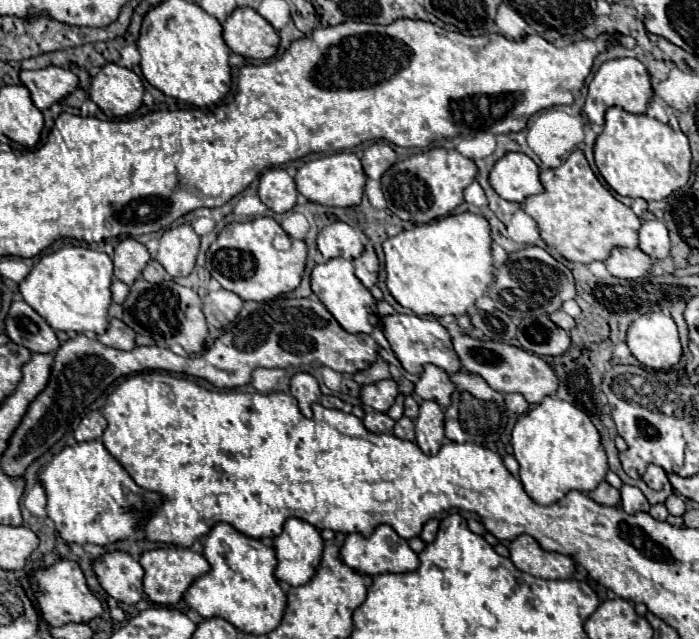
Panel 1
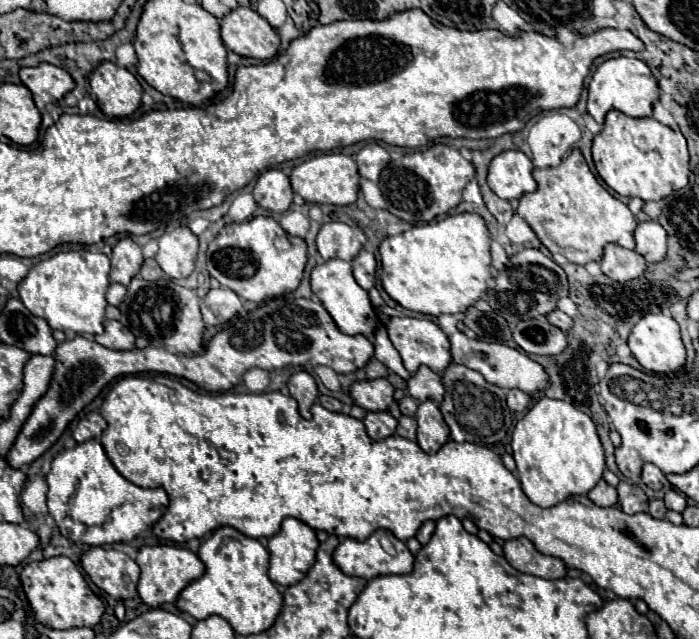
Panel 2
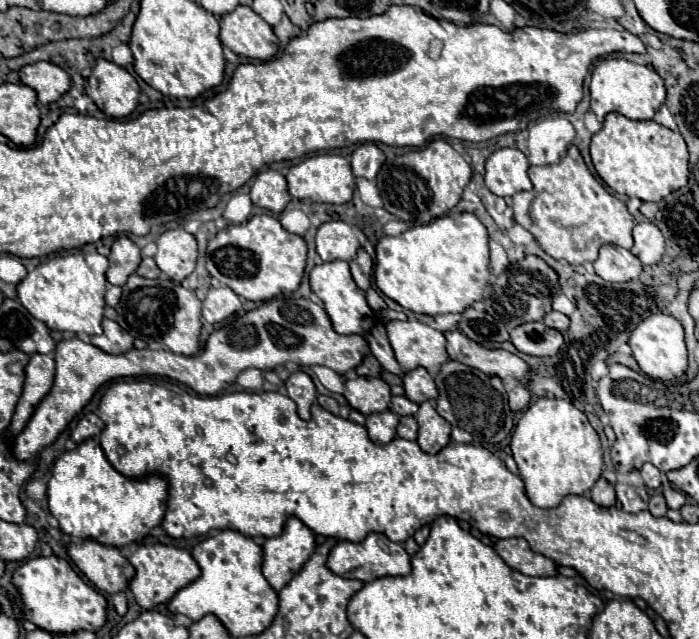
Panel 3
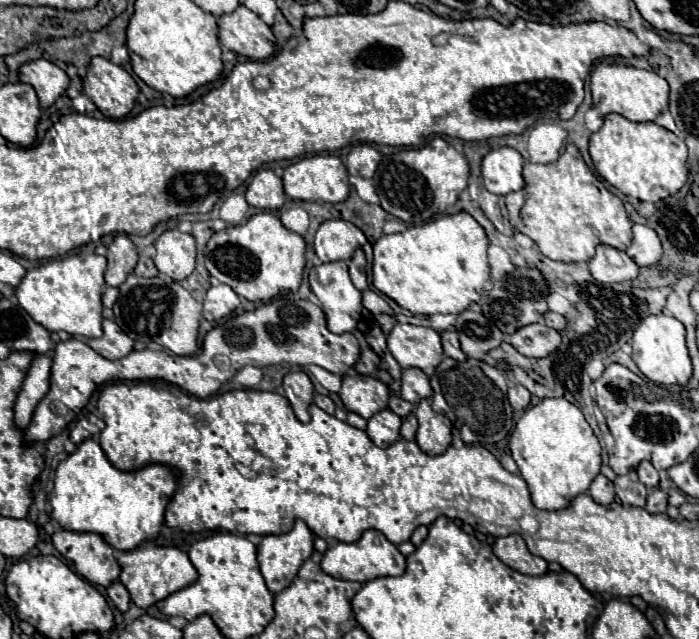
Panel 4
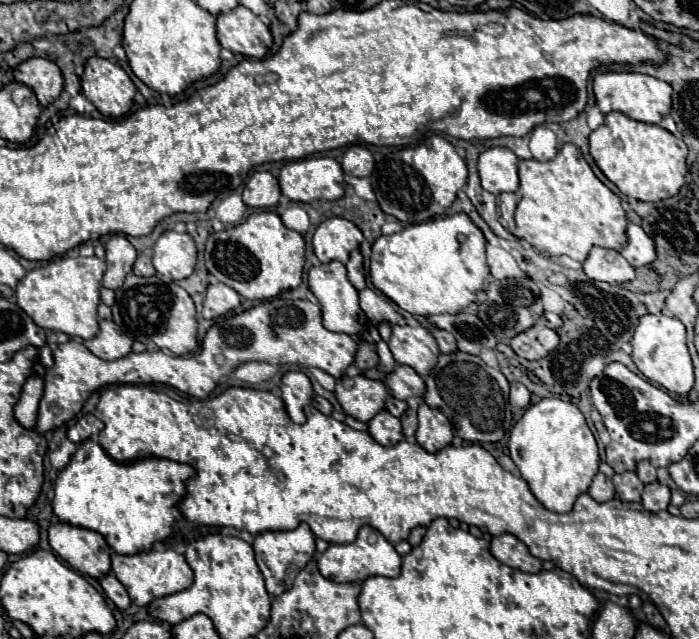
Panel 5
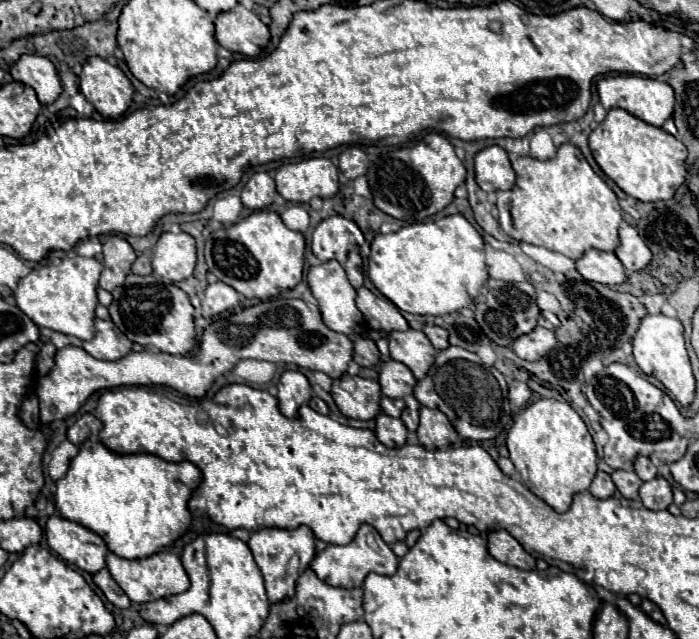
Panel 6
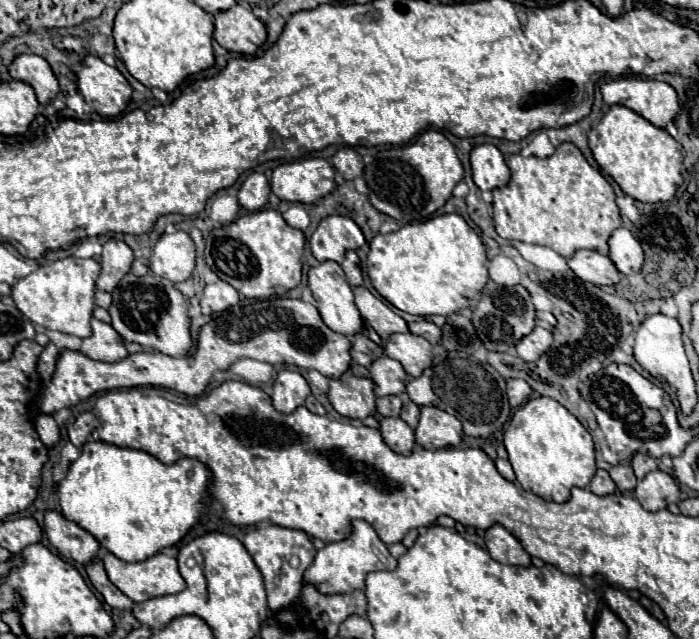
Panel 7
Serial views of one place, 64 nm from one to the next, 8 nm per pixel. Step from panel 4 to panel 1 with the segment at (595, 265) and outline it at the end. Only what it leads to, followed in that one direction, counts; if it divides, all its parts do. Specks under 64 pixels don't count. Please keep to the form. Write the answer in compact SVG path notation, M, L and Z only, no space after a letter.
M612 248L610 258L604 262L608 272L616 278L624 278L624 280L634 280L644 276L650 266L652 266L652 258L646 256L640 248Z

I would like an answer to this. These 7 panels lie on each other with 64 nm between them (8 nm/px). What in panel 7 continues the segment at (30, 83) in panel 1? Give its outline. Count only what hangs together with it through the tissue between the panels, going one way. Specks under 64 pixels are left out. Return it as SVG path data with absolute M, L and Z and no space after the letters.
M34 54L16 56L16 60L8 66L8 72L14 80L30 84L40 104L48 104L58 94L58 80L50 64L40 56Z

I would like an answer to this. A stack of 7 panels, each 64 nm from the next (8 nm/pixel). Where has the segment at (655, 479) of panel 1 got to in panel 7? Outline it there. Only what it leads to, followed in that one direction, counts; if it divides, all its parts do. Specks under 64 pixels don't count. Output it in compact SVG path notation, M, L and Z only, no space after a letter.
M638 452L636 456L632 456L632 468L634 468L636 478L642 480L648 472L656 470L658 466L656 466L656 460L654 460L652 456L648 456L648 454L640 454L640 452Z

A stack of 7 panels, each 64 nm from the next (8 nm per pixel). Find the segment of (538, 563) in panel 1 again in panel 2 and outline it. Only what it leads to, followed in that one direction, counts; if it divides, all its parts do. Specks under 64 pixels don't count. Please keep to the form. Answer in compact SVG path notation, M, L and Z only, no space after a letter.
M524 536L504 542L502 550L504 550L504 558L508 560L508 564L512 564L518 572L540 576L540 578L550 578L550 580L566 576L566 566L560 558L540 554L532 546L532 542Z

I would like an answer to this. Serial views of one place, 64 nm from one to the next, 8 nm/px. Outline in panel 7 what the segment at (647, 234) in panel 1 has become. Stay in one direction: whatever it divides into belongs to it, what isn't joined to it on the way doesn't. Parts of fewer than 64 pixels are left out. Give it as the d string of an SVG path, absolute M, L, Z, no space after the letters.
M618 228L612 232L610 240L610 260L616 264L616 270L622 274L636 274L642 268L644 252L640 242L632 236L628 228Z

